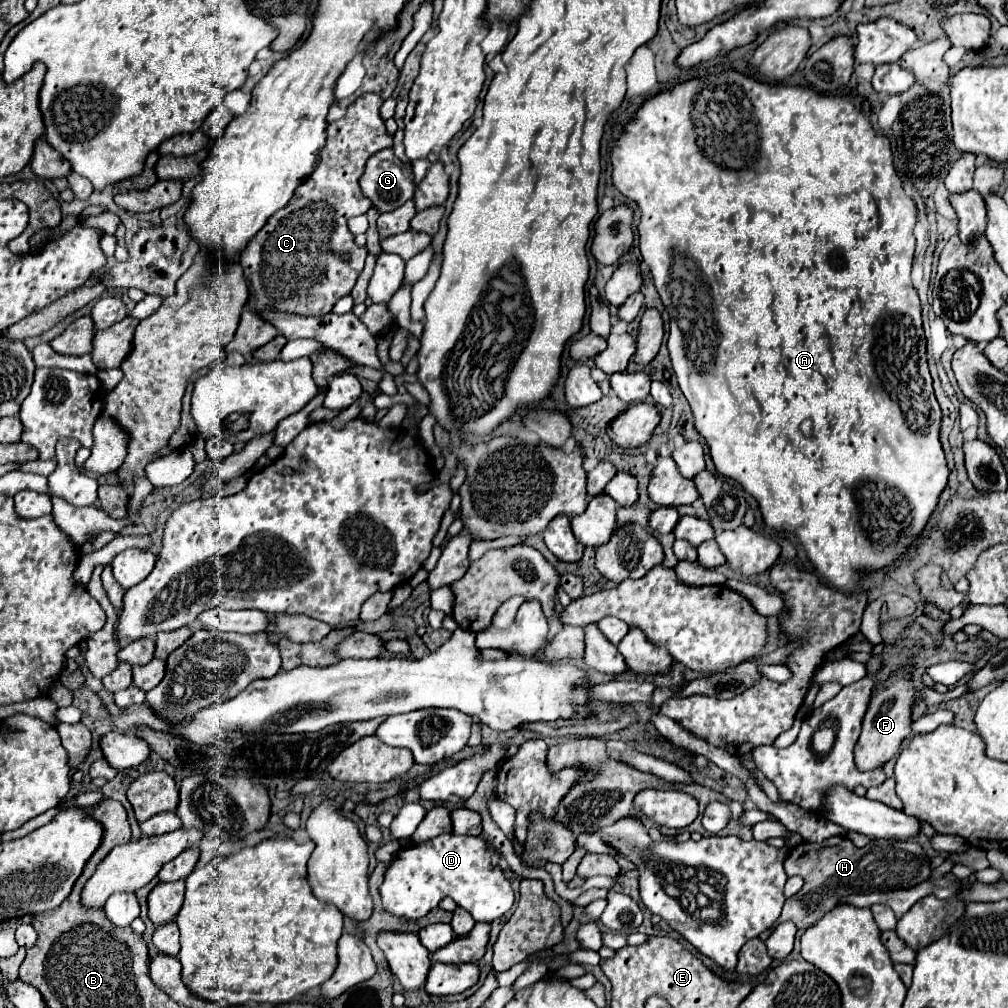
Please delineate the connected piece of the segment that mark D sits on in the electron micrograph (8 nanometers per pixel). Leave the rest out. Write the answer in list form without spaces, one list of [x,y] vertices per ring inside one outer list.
[[[441,835],[425,845],[411,845],[397,853],[397,859],[385,873],[379,887],[383,909],[405,919],[421,919],[439,905],[443,897],[451,897],[459,907],[467,909],[475,921],[487,921],[505,915],[513,905],[513,889],[499,867],[499,855],[481,837]]]

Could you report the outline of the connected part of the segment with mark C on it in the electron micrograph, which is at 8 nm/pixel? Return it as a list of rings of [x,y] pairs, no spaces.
[[[365,93],[357,101],[347,107],[345,117],[329,123],[327,127],[327,145],[321,151],[319,163],[315,171],[297,187],[297,193],[289,201],[289,205],[277,211],[265,227],[249,241],[247,249],[241,253],[241,267],[245,273],[245,281],[249,283],[253,297],[249,307],[253,313],[281,311],[291,315],[325,315],[331,311],[333,303],[351,293],[359,273],[363,271],[367,247],[357,247],[353,243],[353,233],[347,227],[347,221],[355,215],[363,215],[371,209],[371,201],[359,189],[359,177],[365,171],[365,165],[371,155],[385,147],[393,147],[393,135],[387,133],[385,121],[379,115],[379,107],[383,99],[377,93]]]

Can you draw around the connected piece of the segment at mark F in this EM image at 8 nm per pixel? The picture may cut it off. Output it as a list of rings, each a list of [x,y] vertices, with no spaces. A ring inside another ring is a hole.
[[[909,667],[893,673],[871,697],[869,709],[863,719],[863,731],[855,745],[855,765],[859,771],[873,771],[883,767],[893,755],[899,753],[905,737],[911,735],[911,705],[915,699],[913,683],[909,681]]]

